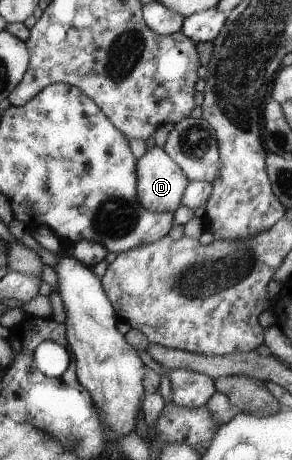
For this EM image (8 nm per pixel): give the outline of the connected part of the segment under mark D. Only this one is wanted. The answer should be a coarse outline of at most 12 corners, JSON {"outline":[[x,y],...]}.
{"outline":[[164,148],[138,159],[138,201],[152,213],[183,205],[189,178]]}

